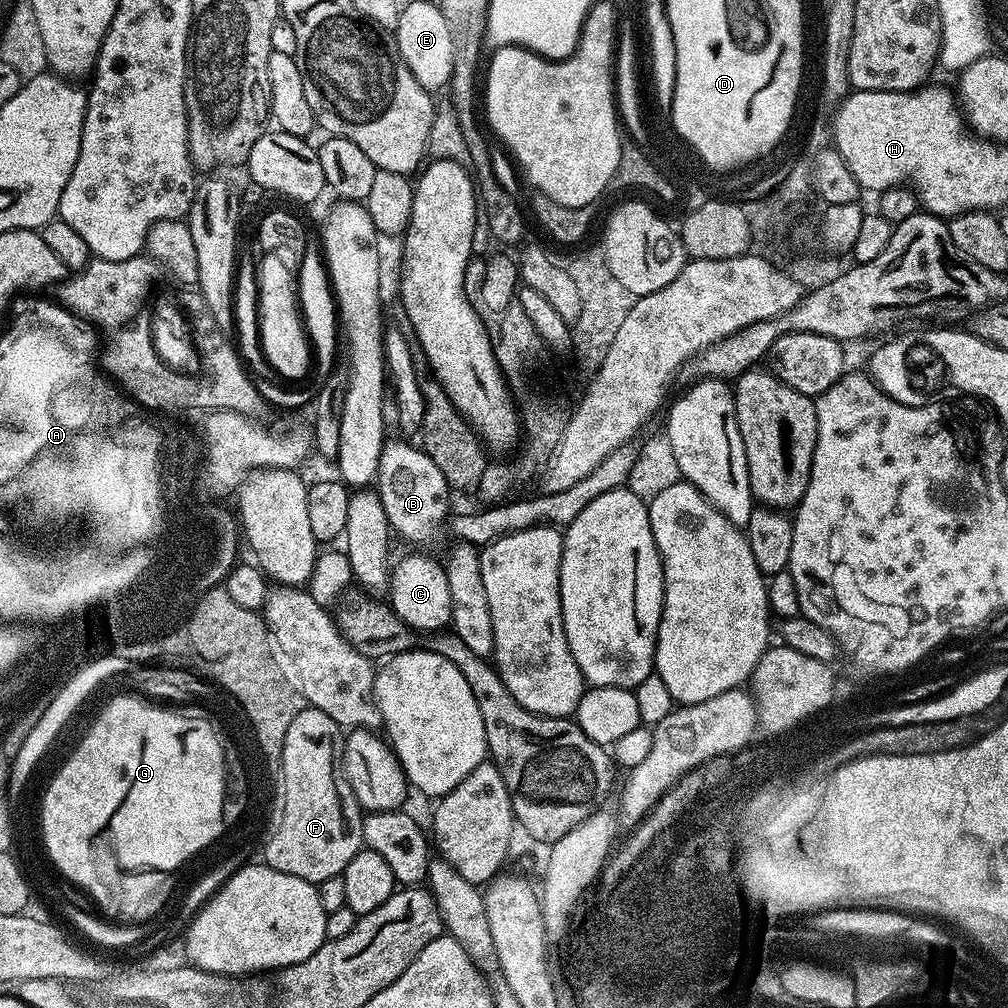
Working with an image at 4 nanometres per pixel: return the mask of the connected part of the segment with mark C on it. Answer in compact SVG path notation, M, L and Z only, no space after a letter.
M404 556L395 561L390 572L390 607L396 617L413 633L439 633L452 623L452 599L450 598L450 582L445 565L431 560L428 556Z

